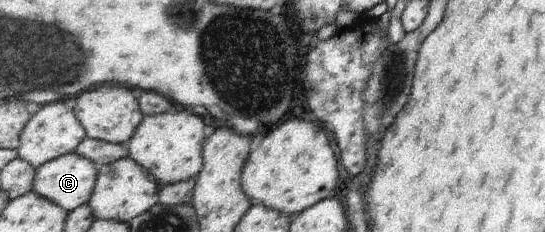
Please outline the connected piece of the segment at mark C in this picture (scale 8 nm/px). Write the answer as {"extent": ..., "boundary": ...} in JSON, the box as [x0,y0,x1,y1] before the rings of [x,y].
{"extent":[34,153,98,214],"boundary":[[[77,153],[61,156],[36,170],[34,192],[46,197],[49,201],[53,201],[54,204],[62,207],[70,214],[90,202],[98,180],[97,168],[98,166],[95,166],[93,161],[78,156]]]}

